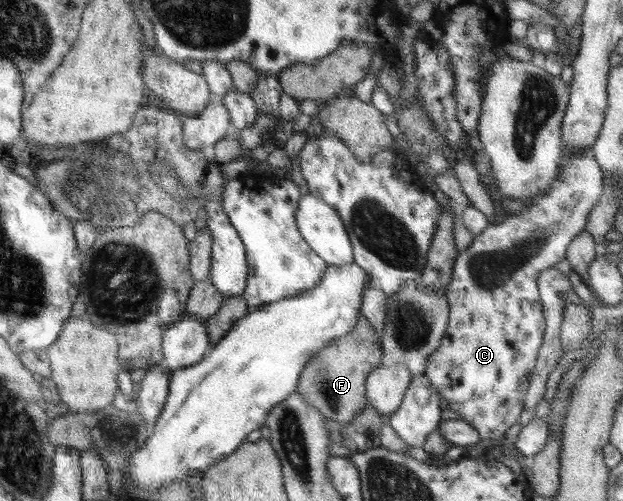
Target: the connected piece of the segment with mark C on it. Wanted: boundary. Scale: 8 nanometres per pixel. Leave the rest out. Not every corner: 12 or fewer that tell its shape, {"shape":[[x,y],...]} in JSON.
{"shape":[[592,146],[458,253],[423,374],[483,440],[524,410],[537,278],[604,189]]}

